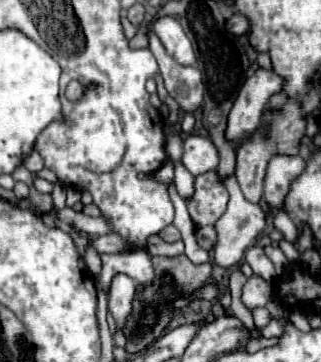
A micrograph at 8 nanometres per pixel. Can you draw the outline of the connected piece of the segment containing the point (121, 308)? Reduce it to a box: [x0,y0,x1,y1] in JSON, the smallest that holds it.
[109,274,133,346]

